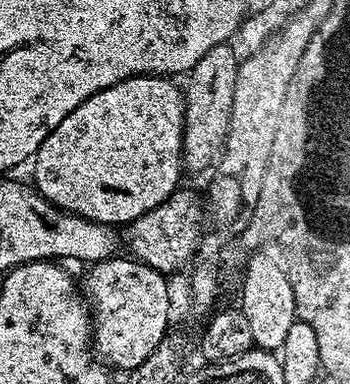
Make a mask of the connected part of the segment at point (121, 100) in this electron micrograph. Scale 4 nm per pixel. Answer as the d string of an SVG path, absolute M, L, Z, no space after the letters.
M167 75L130 77L113 87L105 87L105 91L97 91L97 95L85 99L85 103L81 103L81 107L69 111L69 115L65 115L65 119L61 119L61 123L57 123L57 127L53 127L51 134L43 140L41 147L35 153L33 158L33 166L35 165L34 188L38 189L48 203L57 206L58 209L64 209L79 217L112 227L126 227L133 219L145 215L145 211L153 211L153 207L165 203L165 199L176 196L178 189L175 188L179 185L179 172L184 172L185 169L183 164L183 89L175 86L171 81L174 80Z

